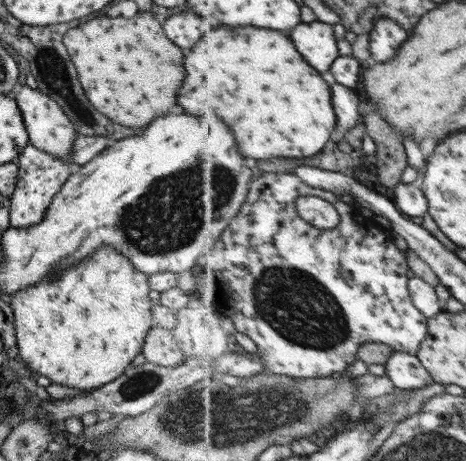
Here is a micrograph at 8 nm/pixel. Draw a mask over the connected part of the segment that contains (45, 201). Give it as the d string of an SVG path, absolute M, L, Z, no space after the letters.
M30 144L23 148L23 151L15 160L17 170L15 190L11 194L10 208L8 209L8 226L13 228L25 228L35 225L41 221L43 214L51 203L52 196L61 189L67 181L73 168L61 162L45 152L39 151Z

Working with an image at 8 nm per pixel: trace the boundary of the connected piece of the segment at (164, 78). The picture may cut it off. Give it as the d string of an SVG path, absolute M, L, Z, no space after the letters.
M149 12L133 18L93 18L71 28L63 44L87 100L111 122L139 128L173 108L175 90L183 80L183 52L163 36L161 24Z

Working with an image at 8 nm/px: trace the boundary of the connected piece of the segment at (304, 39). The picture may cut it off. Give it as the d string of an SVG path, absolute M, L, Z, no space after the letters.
M325 22L299 24L299 28L291 32L291 40L295 40L299 52L303 52L307 62L319 72L327 72L340 56L333 26Z

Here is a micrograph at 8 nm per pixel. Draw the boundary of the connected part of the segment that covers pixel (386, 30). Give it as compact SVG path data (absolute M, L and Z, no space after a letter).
M379 18L375 22L375 28L371 30L370 51L373 58L378 62L389 62L397 56L399 48L410 36L410 32L401 28L391 18Z

